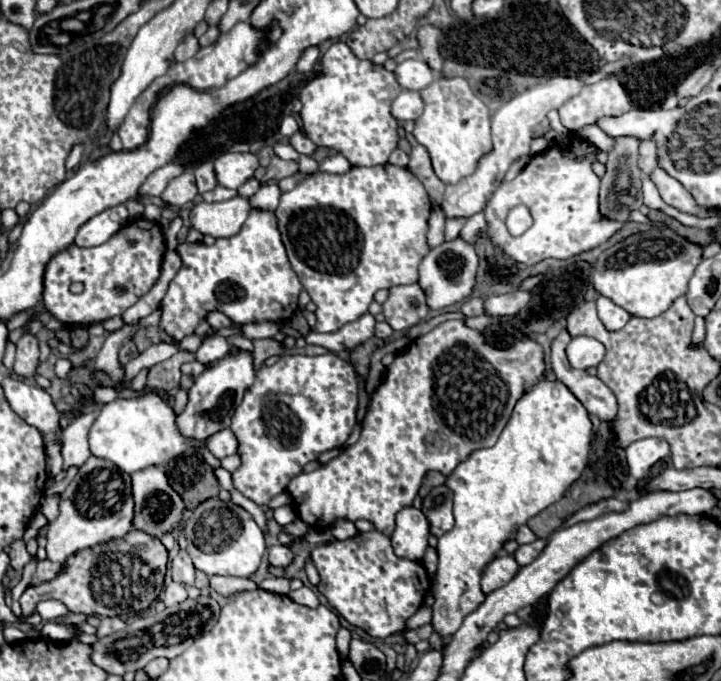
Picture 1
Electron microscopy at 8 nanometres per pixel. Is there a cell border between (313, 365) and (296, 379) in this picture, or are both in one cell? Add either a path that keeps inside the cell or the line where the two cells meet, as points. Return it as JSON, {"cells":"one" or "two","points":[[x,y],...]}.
{"cells":"one","points":[[302,371]]}

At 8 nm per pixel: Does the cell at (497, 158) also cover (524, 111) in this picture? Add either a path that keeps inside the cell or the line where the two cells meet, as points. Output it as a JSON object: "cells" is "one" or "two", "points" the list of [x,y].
{"cells":"one","points":[[511,135]]}

